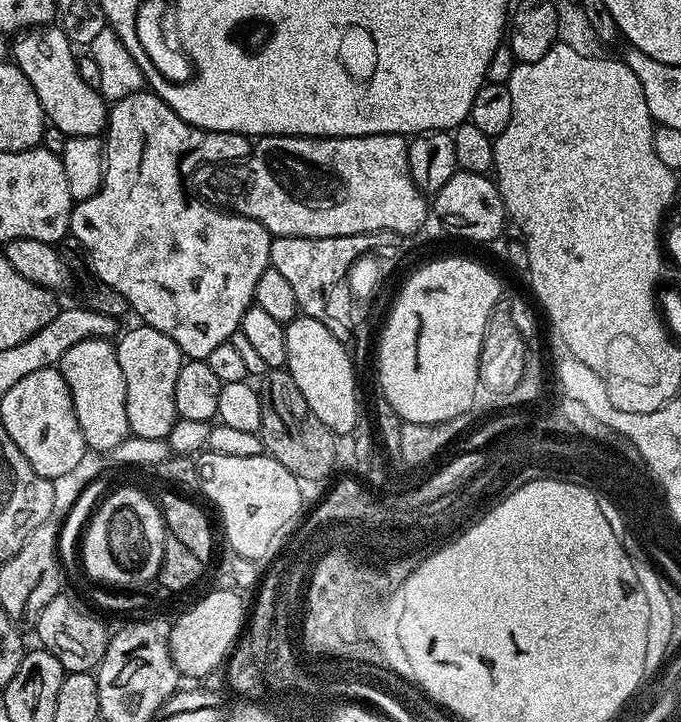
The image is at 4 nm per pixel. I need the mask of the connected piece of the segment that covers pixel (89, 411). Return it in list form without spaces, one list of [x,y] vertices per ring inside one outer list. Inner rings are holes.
[[[108,338],[78,342],[66,350],[58,367],[66,378],[66,386],[70,386],[74,414],[78,414],[85,445],[93,453],[103,454],[127,440],[130,433],[126,418],[126,378],[122,378],[122,366],[118,366],[115,343]]]

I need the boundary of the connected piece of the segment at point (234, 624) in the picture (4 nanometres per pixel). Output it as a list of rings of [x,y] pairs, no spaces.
[[[228,586],[208,592],[193,608],[186,609],[176,624],[174,620],[168,633],[168,645],[172,661],[185,677],[208,676],[219,664],[221,667],[227,661],[246,623],[246,600],[244,604],[240,596],[243,595],[239,591]]]

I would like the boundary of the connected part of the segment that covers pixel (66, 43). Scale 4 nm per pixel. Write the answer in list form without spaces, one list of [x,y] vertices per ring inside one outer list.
[[[35,26],[21,31],[10,44],[11,59],[34,86],[47,123],[58,127],[66,137],[100,136],[108,127],[109,105],[97,89],[82,82],[82,74],[76,69],[78,56],[72,51],[72,41],[59,26]]]

